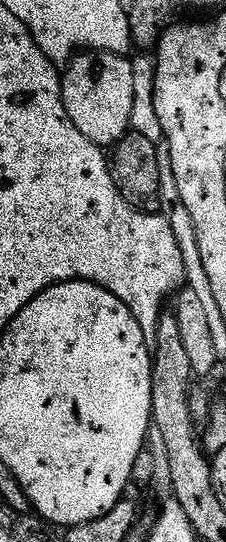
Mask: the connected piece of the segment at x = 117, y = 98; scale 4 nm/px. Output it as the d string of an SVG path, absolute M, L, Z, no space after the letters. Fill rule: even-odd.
M80 51L71 57L61 79L65 110L73 126L77 126L77 130L81 130L89 142L107 150L132 131L133 66L127 56L118 56L112 52Z

